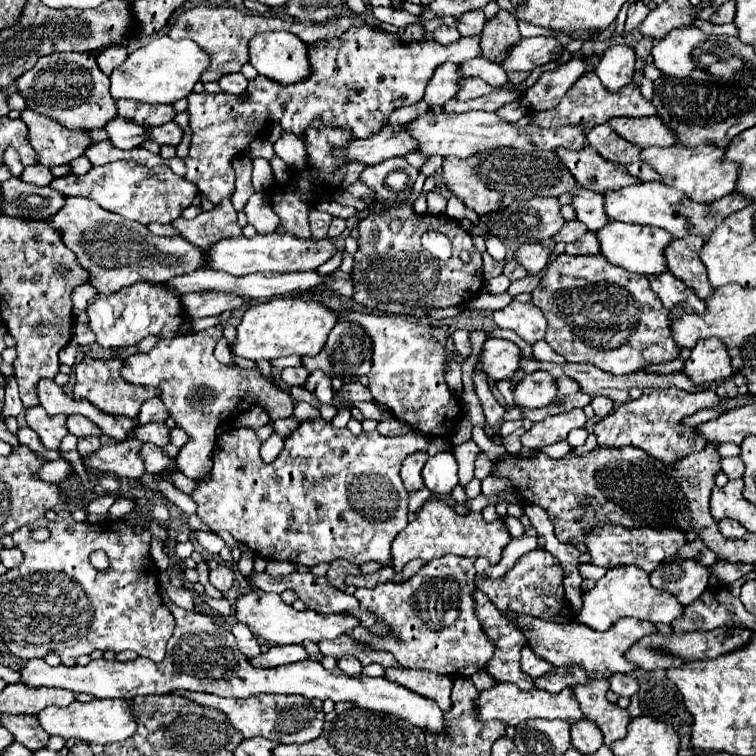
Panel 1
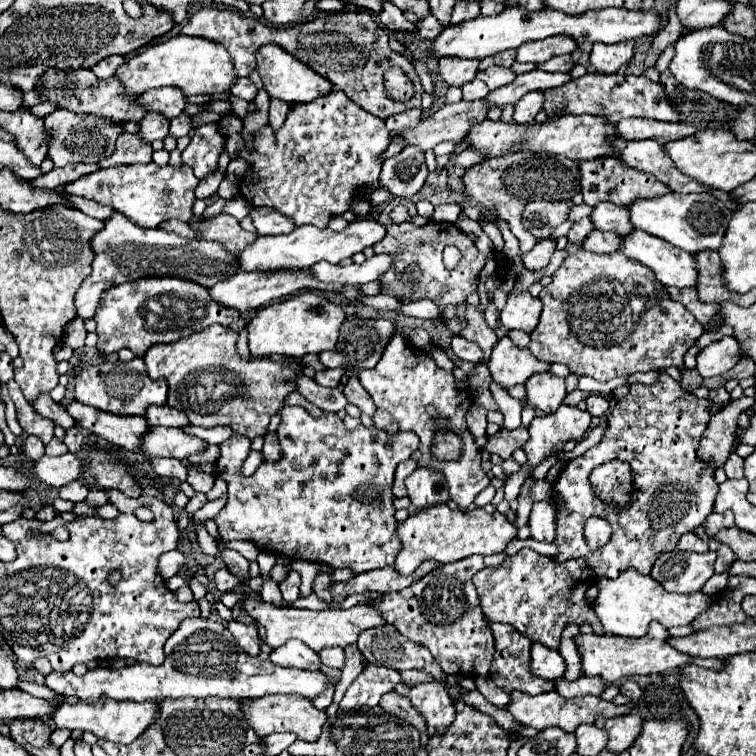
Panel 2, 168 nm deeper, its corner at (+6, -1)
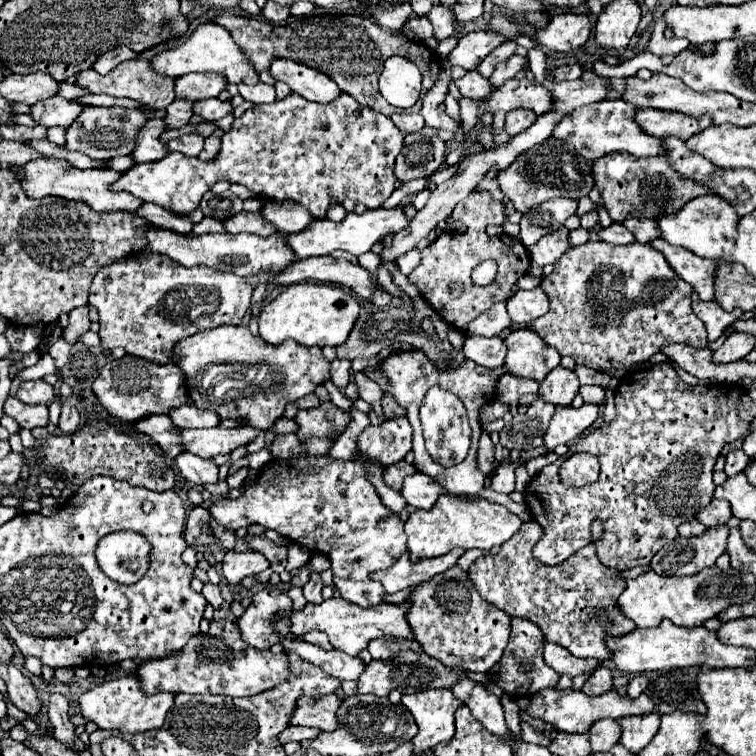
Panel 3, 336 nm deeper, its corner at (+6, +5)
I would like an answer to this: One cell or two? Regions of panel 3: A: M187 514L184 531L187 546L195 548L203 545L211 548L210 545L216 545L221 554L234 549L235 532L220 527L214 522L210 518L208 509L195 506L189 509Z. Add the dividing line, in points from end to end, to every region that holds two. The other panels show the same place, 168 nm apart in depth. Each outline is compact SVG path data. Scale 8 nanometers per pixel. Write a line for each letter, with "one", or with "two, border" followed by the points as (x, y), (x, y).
A: two, border (211, 519), (209, 523), (212, 532), (226, 550)

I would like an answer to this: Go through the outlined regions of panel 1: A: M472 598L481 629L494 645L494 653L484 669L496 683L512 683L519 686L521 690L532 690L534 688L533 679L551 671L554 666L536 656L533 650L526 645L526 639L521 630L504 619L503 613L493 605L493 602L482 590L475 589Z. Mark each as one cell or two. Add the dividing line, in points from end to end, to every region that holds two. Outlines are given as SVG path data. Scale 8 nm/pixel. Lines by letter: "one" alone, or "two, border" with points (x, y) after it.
A: two, border (525, 644), (520, 649), (519, 666), (532, 679)

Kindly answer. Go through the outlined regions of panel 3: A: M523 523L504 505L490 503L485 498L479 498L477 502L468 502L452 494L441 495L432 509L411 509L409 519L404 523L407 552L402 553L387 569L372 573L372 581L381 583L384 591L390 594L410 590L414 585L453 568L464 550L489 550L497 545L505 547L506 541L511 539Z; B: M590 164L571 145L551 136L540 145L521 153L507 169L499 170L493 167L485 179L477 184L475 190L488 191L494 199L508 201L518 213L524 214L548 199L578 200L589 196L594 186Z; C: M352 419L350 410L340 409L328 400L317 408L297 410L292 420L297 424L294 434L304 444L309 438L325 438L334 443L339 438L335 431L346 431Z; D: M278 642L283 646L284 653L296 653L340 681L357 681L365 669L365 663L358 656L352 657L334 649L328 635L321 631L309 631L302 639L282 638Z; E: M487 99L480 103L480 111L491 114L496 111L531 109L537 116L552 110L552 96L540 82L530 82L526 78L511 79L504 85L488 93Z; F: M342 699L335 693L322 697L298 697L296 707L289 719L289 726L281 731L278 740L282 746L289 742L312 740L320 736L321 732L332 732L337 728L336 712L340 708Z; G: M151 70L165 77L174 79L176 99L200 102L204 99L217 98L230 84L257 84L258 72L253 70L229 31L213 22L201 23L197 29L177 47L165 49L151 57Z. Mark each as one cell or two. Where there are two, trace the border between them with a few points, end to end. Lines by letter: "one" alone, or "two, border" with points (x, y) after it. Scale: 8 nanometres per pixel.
A: two, border (464, 549), (455, 547), (438, 556), (420, 558), (415, 561), (408, 557), (407, 551)
B: two, border (500, 170), (496, 174), (495, 179), (505, 199)
C: one
D: two, border (301, 639), (318, 644), (326, 649), (333, 649)
E: one
F: two, border (289, 726), (305, 725), (318, 728), (321, 731)
G: two, border (174, 79), (188, 72), (214, 72), (219, 73), (227, 84)

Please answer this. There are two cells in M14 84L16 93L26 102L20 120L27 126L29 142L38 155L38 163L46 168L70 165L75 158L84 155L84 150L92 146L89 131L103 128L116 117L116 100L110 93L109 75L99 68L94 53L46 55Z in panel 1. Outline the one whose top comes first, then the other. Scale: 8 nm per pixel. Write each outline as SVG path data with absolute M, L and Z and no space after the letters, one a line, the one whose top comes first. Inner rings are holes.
M59 52L41 57L27 73L14 83L16 93L26 102L26 108L59 122L69 130L103 128L116 117L116 100L110 93L109 75L104 74L90 52Z
M30 108L21 111L20 120L27 126L29 142L38 155L38 163L46 168L70 165L75 158L84 155L88 146L92 146L88 130L69 130Z

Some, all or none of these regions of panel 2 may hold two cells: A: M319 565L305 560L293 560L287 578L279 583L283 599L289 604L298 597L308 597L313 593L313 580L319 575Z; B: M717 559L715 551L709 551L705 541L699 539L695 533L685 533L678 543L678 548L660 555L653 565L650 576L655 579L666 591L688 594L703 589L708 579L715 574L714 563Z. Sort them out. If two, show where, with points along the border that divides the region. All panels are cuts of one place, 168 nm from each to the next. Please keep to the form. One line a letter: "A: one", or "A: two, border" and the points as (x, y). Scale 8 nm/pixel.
A: two, border (290, 569), (295, 570), (300, 578), (300, 596)
B: two, border (678, 548), (685, 551), (708, 551)

